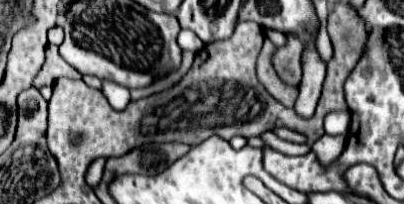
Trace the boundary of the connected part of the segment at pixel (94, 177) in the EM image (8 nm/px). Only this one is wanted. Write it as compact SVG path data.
M98 157L88 165L88 169L86 169L86 183L88 185L96 185L100 181L102 171L104 171L104 161L106 161L104 157Z

